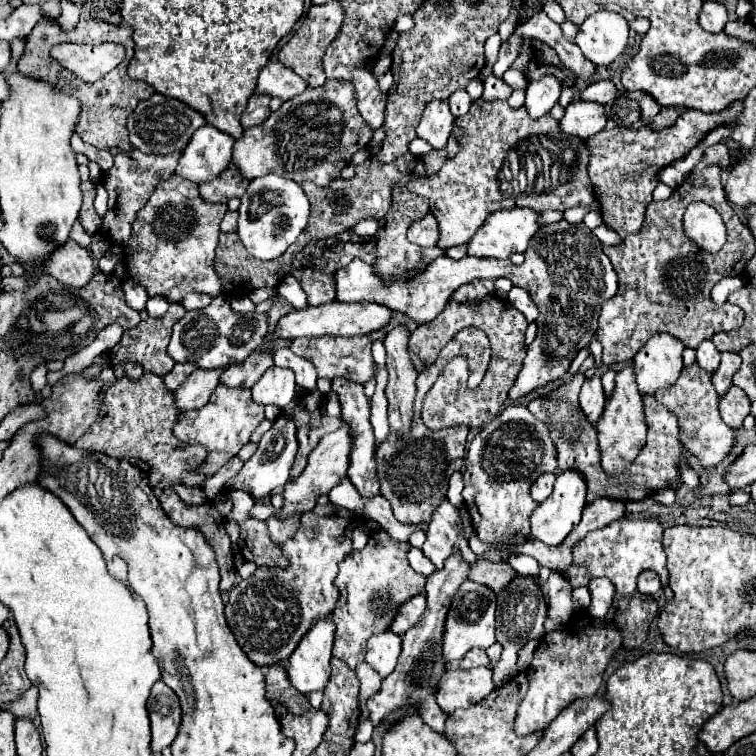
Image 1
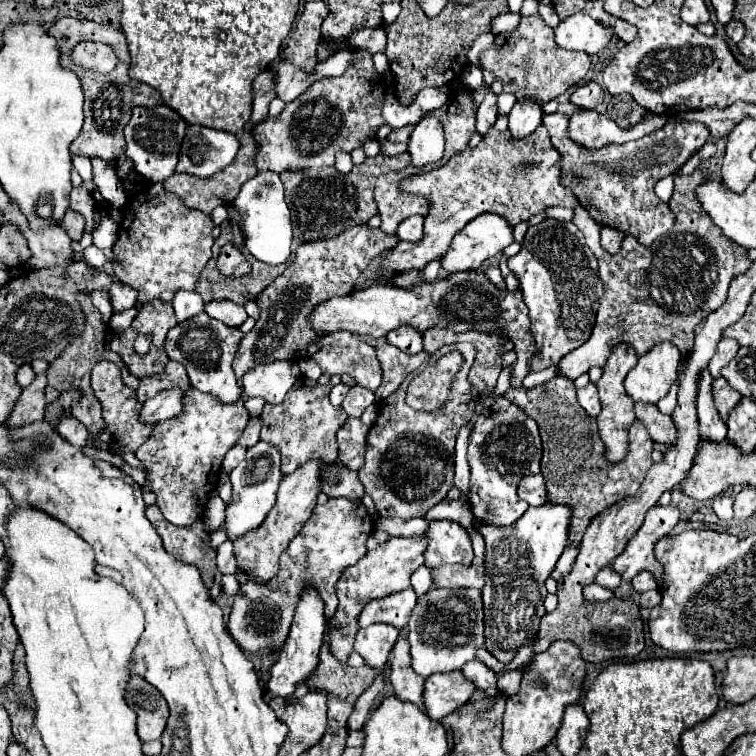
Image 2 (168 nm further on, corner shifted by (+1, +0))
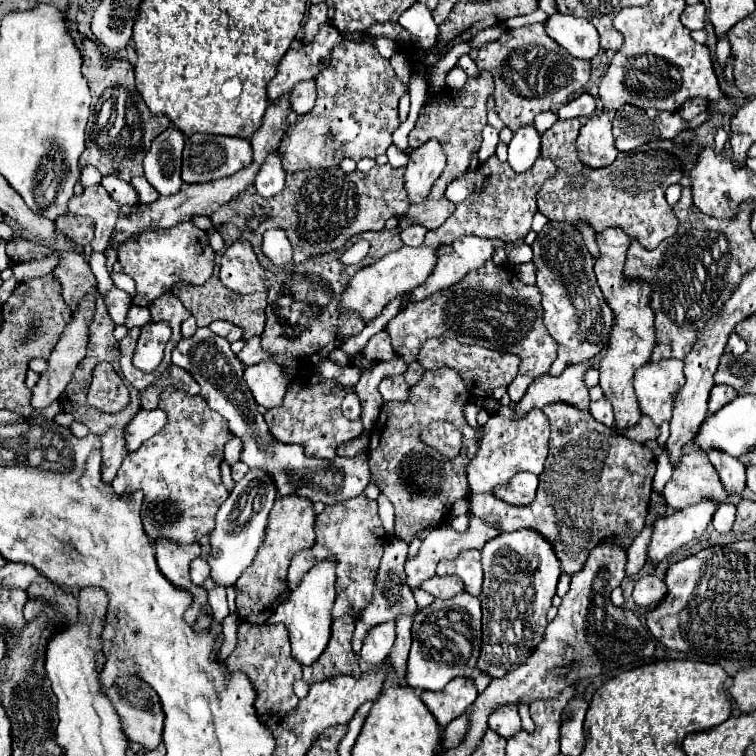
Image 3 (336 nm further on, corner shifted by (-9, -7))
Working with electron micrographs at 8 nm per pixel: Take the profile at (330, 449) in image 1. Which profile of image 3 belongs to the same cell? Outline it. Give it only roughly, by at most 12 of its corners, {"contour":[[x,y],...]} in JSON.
{"contour":[[309,498],[275,500],[267,536],[239,576],[237,610],[267,622],[289,596],[291,556],[315,542]]}

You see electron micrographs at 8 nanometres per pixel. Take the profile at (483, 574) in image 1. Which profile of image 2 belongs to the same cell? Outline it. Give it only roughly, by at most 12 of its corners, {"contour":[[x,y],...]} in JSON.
{"contour":[[441,565],[431,571],[433,587],[485,585],[483,567]]}

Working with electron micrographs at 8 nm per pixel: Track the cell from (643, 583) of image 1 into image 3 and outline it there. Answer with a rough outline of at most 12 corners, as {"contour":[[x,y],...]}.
{"contour":[[659,576],[637,580],[633,600],[653,606],[663,600],[667,586]]}

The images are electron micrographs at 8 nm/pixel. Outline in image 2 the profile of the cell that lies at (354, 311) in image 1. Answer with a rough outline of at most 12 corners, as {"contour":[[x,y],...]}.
{"contour":[[463,271],[315,307],[319,331],[501,331],[521,387],[535,355],[521,291]]}

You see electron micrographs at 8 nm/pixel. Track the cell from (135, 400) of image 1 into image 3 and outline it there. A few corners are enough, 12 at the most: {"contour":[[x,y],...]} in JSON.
{"contour":[[109,362],[95,366],[87,400],[107,414],[129,404]]}

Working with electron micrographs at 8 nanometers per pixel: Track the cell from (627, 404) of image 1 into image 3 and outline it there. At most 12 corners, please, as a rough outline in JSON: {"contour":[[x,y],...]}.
{"contour":[[597,234],[597,282],[615,312],[601,388],[615,428],[641,418],[635,370],[655,346],[651,288],[625,280],[631,238]]}

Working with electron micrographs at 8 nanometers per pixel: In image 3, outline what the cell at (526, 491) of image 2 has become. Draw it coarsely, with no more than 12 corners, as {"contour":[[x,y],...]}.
{"contour":[[519,472],[495,496],[525,506],[535,500],[539,476]]}

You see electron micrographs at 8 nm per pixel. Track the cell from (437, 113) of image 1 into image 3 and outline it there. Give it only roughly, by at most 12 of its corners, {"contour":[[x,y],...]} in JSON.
{"contour":[[439,140],[409,154],[405,188],[421,202],[445,170]]}

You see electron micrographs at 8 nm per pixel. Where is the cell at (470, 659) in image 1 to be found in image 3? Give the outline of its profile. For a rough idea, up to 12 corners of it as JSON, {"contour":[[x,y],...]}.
{"contour":[[515,704],[497,706],[489,728],[511,738],[521,728]]}

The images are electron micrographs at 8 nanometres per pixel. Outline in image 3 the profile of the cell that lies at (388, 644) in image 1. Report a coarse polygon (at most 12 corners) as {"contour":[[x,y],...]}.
{"contour":[[395,622],[373,628],[361,658],[381,666],[395,644]]}

